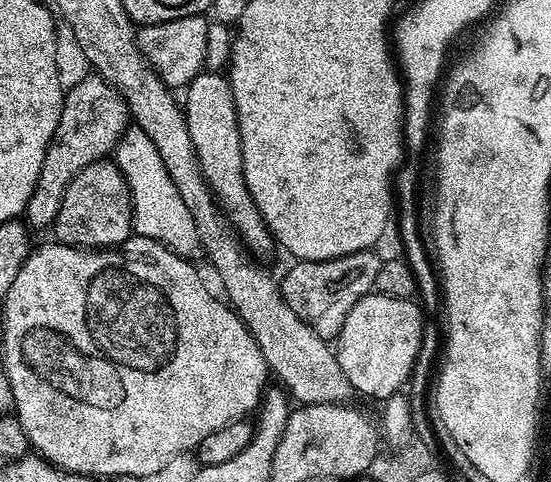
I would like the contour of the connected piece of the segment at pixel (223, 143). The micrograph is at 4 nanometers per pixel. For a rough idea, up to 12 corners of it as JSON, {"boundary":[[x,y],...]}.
{"boundary":[[203,70],[185,85],[196,158],[246,247],[276,241],[242,173],[229,79]]}

